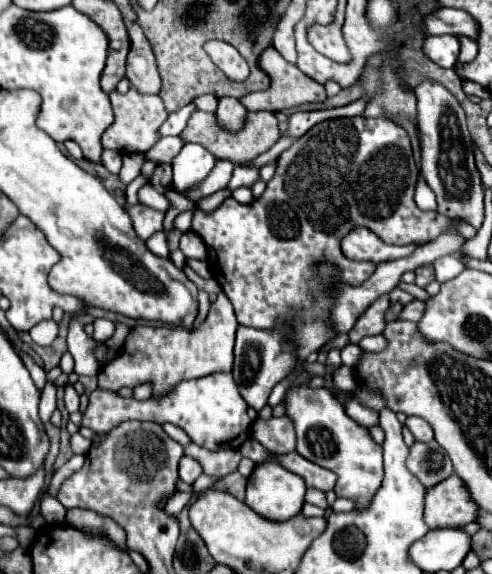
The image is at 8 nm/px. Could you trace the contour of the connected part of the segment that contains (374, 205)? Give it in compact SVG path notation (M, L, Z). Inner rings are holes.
M383 117L329 119L315 125L277 157L275 175L259 199L241 205L233 197L227 197L209 215L197 211L193 231L199 233L207 245L209 269L233 303L239 325L269 331L279 323L287 323L287 338L295 343L295 355L301 361L306 360L311 351L319 351L327 341L333 341L337 333L329 319L331 297L327 291L321 291L321 277L315 269L317 261L335 265L343 283L361 285L373 275L375 265L369 261L351 261L341 253L341 239L351 229L363 225L377 231L385 243L392 245L425 245L455 225L449 217L439 217L435 211L421 211L415 205L413 193L417 179L419 169L413 161L409 135L395 121Z

